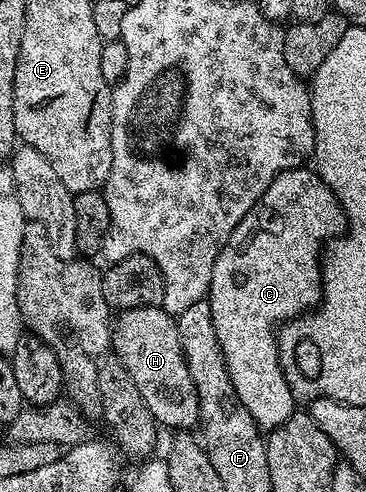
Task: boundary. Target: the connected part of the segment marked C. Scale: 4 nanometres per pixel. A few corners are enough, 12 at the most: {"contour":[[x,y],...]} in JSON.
{"contour":[[310,166],[241,217],[206,298],[235,396],[295,414],[265,325],[317,303],[347,214]]}

